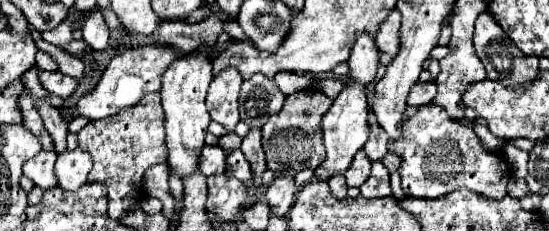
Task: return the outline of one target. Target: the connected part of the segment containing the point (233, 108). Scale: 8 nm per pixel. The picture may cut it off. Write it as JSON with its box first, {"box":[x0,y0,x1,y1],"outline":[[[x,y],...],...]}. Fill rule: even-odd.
{"box":[207,66,241,132],"outline":[[[229,66],[223,72],[219,72],[207,94],[207,110],[211,114],[211,120],[223,124],[233,132],[233,128],[239,122],[239,90],[241,90],[241,74]]]}

